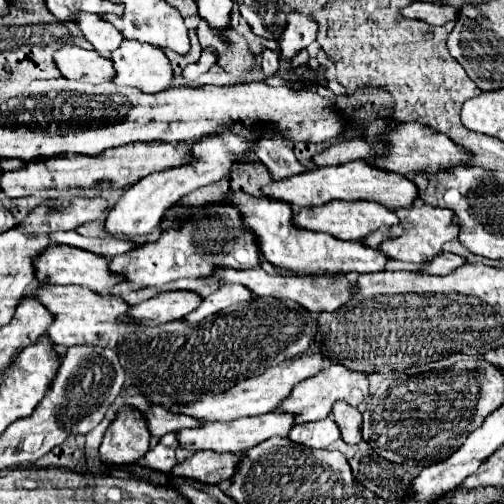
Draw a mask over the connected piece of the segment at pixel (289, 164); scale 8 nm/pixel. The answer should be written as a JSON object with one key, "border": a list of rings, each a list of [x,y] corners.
{"border":[[[269,137],[269,139],[263,139],[261,143],[257,143],[255,155],[269,169],[273,179],[287,179],[291,175],[307,171],[295,159],[293,151],[289,147],[285,147],[285,143],[277,137]]]}

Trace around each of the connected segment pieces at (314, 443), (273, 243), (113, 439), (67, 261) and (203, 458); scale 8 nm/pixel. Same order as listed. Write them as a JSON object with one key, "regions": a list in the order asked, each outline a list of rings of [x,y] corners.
{"regions":[[[[327,417],[323,421],[311,421],[311,423],[295,425],[289,433],[289,439],[299,443],[299,445],[313,447],[313,449],[327,449],[329,445],[339,441],[341,435],[339,435],[337,423],[331,417]]],[[[235,193],[235,195],[227,197],[227,203],[233,203],[239,207],[245,223],[257,235],[263,257],[281,269],[287,269],[287,271],[293,271],[299,275],[317,275],[319,271],[365,275],[365,273],[383,271],[387,265],[387,257],[379,249],[371,249],[371,247],[367,247],[363,243],[355,243],[355,241],[341,241],[327,233],[315,233],[315,231],[295,227],[295,223],[291,223],[293,209],[287,207],[287,203],[279,203],[279,199]]],[[[125,405],[117,411],[103,435],[99,447],[101,463],[107,467],[137,463],[137,459],[141,459],[149,449],[149,437],[147,419],[143,419],[143,413]]],[[[69,245],[47,247],[35,259],[35,275],[37,275],[37,281],[41,283],[47,279],[47,283],[53,283],[53,285],[81,285],[81,287],[91,287],[93,291],[103,291],[125,281],[123,275],[111,275],[109,259],[105,255],[97,255],[97,253],[83,251]]],[[[197,451],[191,459],[177,463],[171,475],[191,477],[201,483],[221,483],[231,479],[239,467],[239,455],[235,453],[217,453],[217,451]]]]}

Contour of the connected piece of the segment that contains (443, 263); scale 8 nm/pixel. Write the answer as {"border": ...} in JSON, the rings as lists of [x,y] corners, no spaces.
{"border":[[[439,253],[437,259],[433,259],[425,269],[423,273],[431,273],[431,275],[449,275],[453,273],[457,267],[465,265],[467,259],[461,257],[461,255],[455,255],[455,253]]]}

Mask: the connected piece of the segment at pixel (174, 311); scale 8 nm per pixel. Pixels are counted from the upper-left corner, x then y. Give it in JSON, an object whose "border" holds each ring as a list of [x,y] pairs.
{"border":[[[163,291],[155,297],[131,307],[129,315],[143,325],[159,325],[175,319],[183,319],[201,303],[201,295],[193,291]]]}

